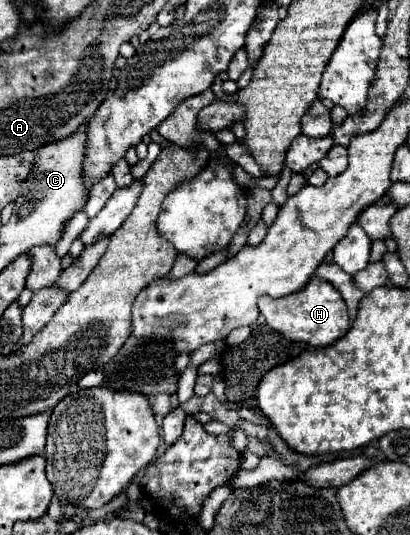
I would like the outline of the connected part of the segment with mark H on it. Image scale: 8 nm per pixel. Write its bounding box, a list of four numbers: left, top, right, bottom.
[258,276,350,348]

